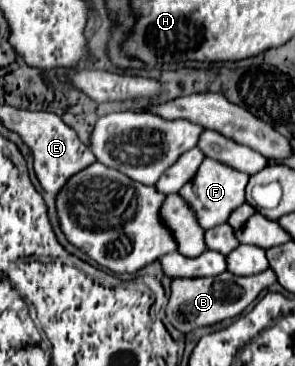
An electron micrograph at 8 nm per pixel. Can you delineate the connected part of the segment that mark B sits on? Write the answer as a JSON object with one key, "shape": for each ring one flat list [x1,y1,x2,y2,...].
{"shape":[[271,269,251,275,251,277,237,277,237,275,225,271,217,277,173,279,171,281,171,297,167,303,167,319,181,333,189,333,199,327,211,327,223,319,231,319,231,317,241,315,255,301,255,297,263,289,273,285,275,281,277,279]]}

